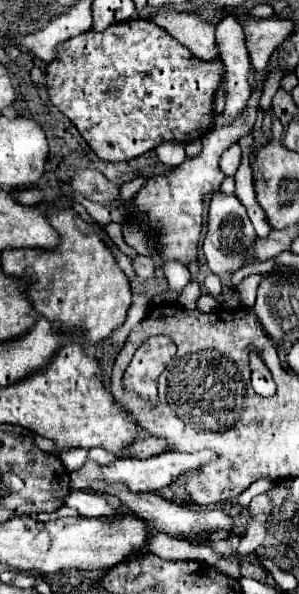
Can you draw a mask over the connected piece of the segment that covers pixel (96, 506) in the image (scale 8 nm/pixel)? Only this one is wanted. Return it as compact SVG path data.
M72 490L70 496L66 498L66 504L76 508L82 516L112 516L112 514L116 514L116 508L104 496L94 494L94 492Z

